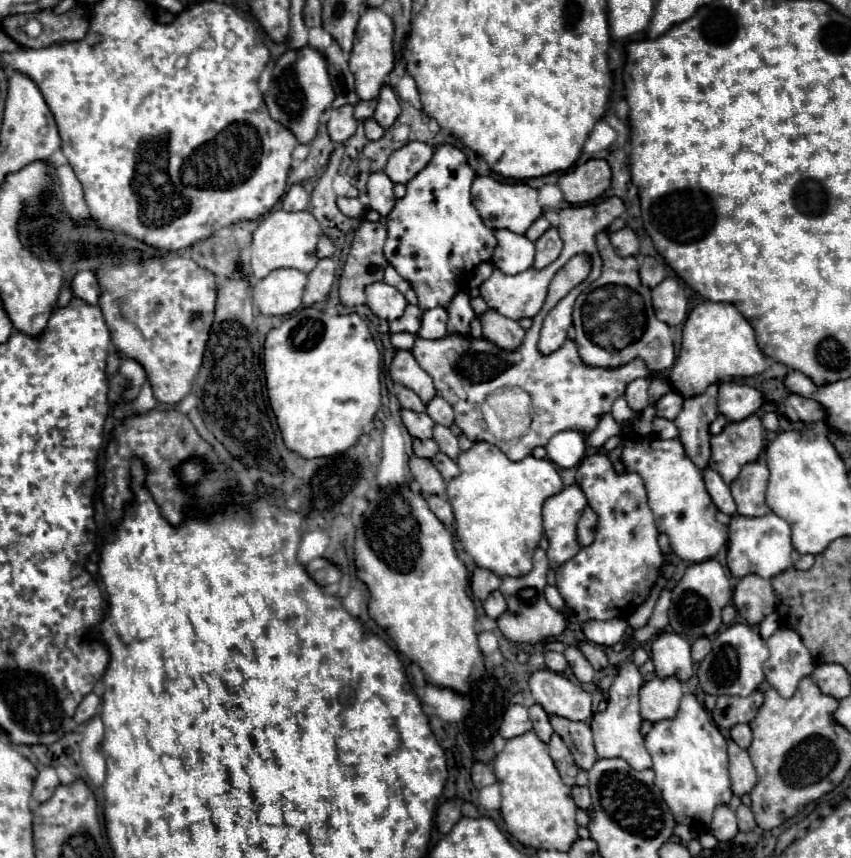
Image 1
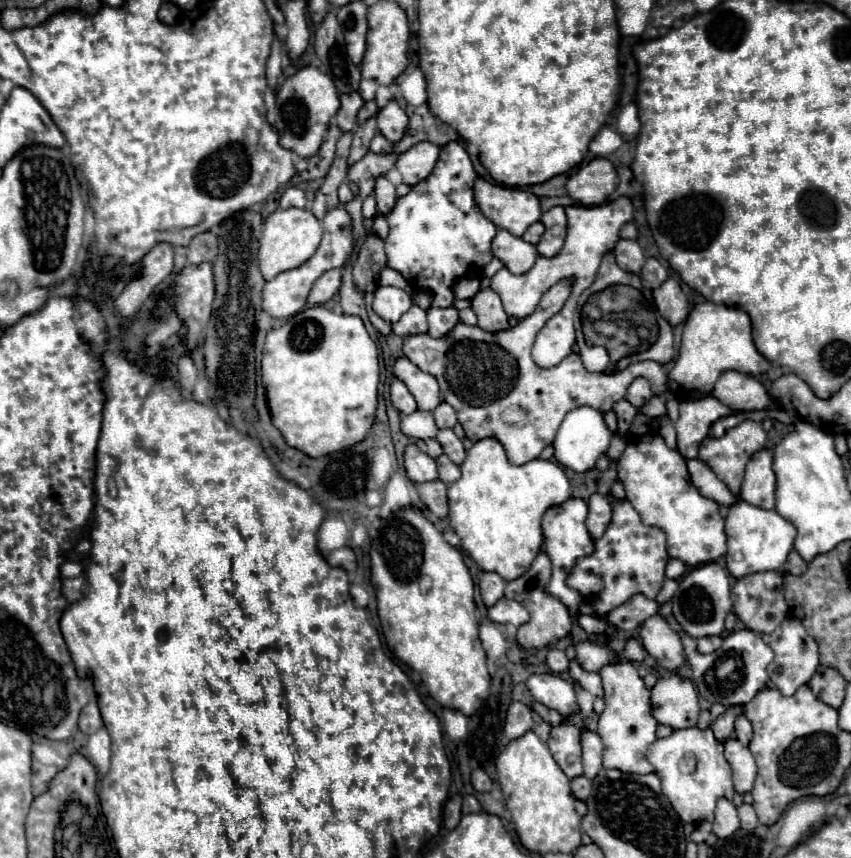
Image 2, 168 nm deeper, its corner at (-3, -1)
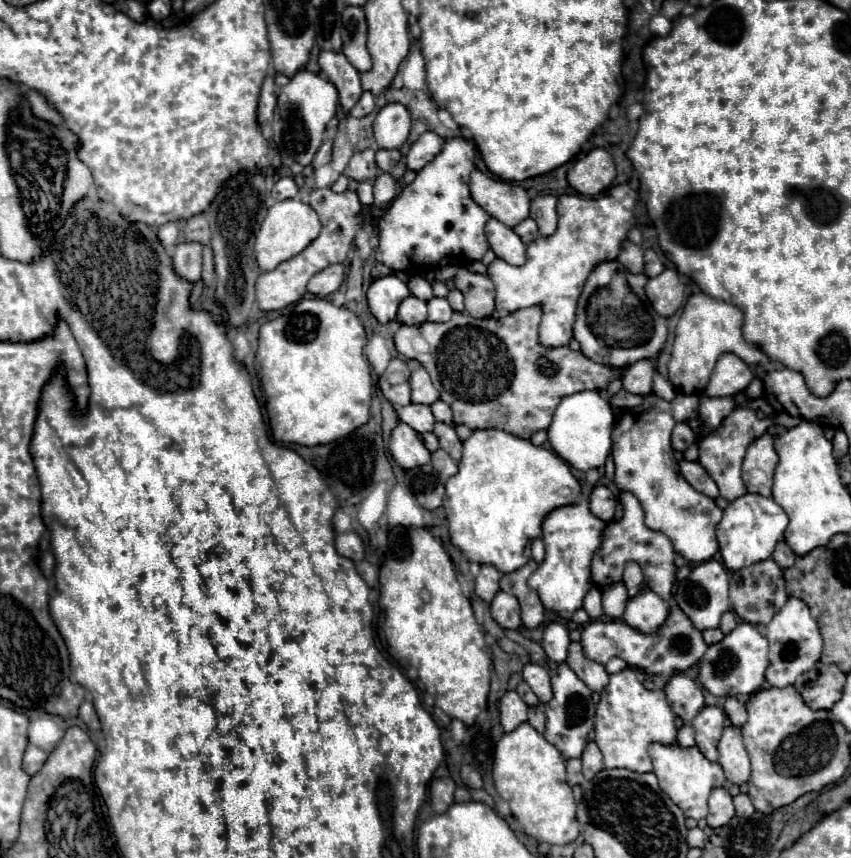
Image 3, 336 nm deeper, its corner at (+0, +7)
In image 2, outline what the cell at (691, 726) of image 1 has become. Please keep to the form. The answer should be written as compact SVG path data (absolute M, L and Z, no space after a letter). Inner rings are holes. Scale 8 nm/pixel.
M711 726L673 730L671 736L655 740L647 748L647 760L655 768L655 774L659 776L663 786L663 794L671 800L681 822L689 824L699 824L705 820L713 822L717 800L719 798L731 800L735 794L731 780L731 766L725 760L723 744L717 742Z

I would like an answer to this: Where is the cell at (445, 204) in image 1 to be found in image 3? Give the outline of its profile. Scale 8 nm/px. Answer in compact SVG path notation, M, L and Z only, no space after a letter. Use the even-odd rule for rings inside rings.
M450 138L444 142L442 152L428 162L416 176L416 180L400 192L400 196L390 204L380 220L380 244L376 250L376 260L384 262L392 270L402 270L410 274L426 272L430 268L442 266L468 266L474 260L482 260L488 250L488 240L484 234L484 226L490 220L488 212L484 212L468 192L468 176L474 170L474 148L464 138Z

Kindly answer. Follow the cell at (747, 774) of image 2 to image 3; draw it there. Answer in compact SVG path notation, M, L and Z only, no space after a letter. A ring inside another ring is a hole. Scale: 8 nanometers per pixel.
M728 726L718 744L718 762L730 784L744 784L750 778L750 758L742 742L740 728Z

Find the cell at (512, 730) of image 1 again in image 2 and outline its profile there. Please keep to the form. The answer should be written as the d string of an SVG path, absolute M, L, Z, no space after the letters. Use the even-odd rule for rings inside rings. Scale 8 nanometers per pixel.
M511 702L509 710L507 710L507 720L505 720L505 734L513 740L513 738L523 736L531 728L533 728L531 708L521 702Z

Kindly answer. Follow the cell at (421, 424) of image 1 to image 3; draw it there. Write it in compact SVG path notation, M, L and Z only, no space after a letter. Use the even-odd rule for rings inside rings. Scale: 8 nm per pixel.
M424 404L400 406L398 416L400 416L400 422L408 424L410 428L414 428L418 434L430 432L434 428L434 424L436 424L436 418L434 418L430 406L424 406Z

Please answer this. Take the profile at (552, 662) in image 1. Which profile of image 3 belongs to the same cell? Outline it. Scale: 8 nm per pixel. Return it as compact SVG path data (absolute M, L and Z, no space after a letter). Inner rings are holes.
M552 622L546 626L544 630L544 636L542 636L542 648L546 652L546 656L560 664L566 660L566 654L568 654L568 646L570 646L570 638L568 638L568 628L558 624L558 622Z

